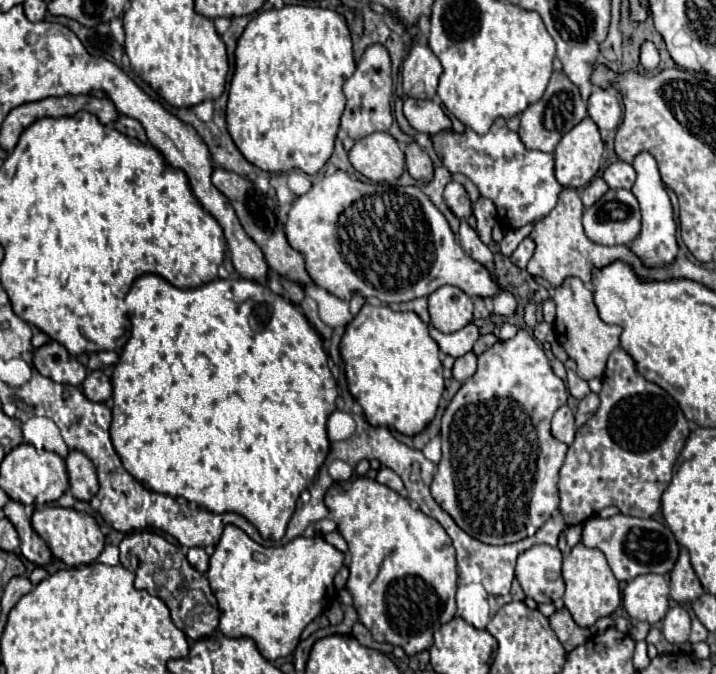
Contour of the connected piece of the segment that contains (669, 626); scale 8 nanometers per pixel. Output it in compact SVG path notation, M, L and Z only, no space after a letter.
M673 607L667 611L667 615L663 617L663 625L661 625L661 633L669 643L685 643L689 639L689 631L691 631L691 619L689 613L683 607Z

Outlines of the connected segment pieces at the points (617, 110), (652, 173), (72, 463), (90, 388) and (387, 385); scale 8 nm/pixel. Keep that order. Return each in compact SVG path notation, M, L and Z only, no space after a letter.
M595 89L587 99L587 113L601 131L617 129L621 121L621 105L613 91Z
M639 153L635 157L633 169L637 173L637 181L635 181L633 189L631 189L631 193L637 197L639 207L641 207L641 231L639 231L639 237L635 237L627 247L647 267L673 265L675 259L677 259L677 253L679 253L679 245L677 245L677 239L675 239L677 225L675 225L675 219L673 219L673 207L671 207L669 195L667 195L667 191L665 191L665 187L661 183L661 177L659 177L657 163L649 153Z
M69 451L65 457L67 473L69 473L69 491L75 499L91 501L91 497L97 495L99 483L93 463L79 451Z
M89 371L85 381L81 383L81 391L89 401L107 401L111 397L111 379L101 371Z
M363 305L353 317L341 337L341 357L345 363L345 375L351 395L361 403L363 415L371 425L383 425L397 429L399 433L413 435L421 431L435 415L443 395L443 365L439 359L439 347L431 339L427 325L417 313L393 311L387 305Z

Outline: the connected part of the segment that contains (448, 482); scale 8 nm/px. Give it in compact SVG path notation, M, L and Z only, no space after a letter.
M521 329L513 339L509 341L497 341L491 349L487 349L485 353L479 355L479 365L477 365L477 371L473 377L469 377L461 389L455 393L453 401L449 403L449 407L445 409L443 413L443 421L441 421L441 441L443 441L443 457L441 461L437 463L437 471L435 471L435 477L433 477L433 483L431 483L431 495L433 499L455 519L455 523L471 537L487 543L487 545L505 545L505 543L515 543L515 541L521 541L525 537L531 537L549 517L551 513L559 507L559 493L557 493L557 481L559 481L559 469L565 461L565 455L567 455L567 445L557 441L553 435L551 435L551 429L549 429L549 423L551 423L551 417L553 413L565 405L567 401L567 389L565 389L565 383L553 373L551 369L551 363L545 355L545 351L537 345L537 341L533 339L533 335L525 329Z

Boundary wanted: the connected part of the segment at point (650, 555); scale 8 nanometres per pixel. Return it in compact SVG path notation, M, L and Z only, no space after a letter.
M615 515L609 519L589 517L587 521L583 521L581 543L585 547L597 547L599 551L603 551L611 571L619 581L631 581L637 575L645 573L667 575L679 557L679 545L675 543L675 537L665 523L629 515Z

